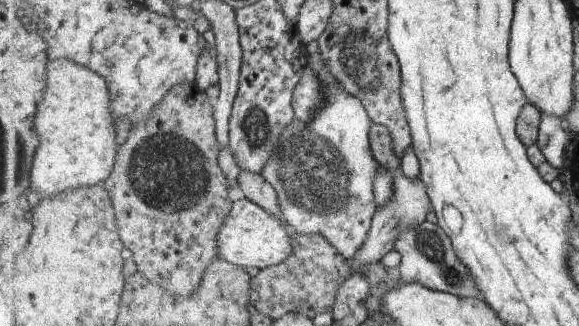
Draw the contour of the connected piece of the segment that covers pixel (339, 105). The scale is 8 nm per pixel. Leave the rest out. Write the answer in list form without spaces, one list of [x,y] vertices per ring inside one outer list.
[[[324,60],[311,67],[320,75],[329,101],[312,122],[293,120],[261,175],[277,190],[283,218],[294,233],[322,235],[350,261],[366,242],[379,208],[374,185],[381,164],[373,153],[370,134],[374,122],[358,97],[337,88]]]

